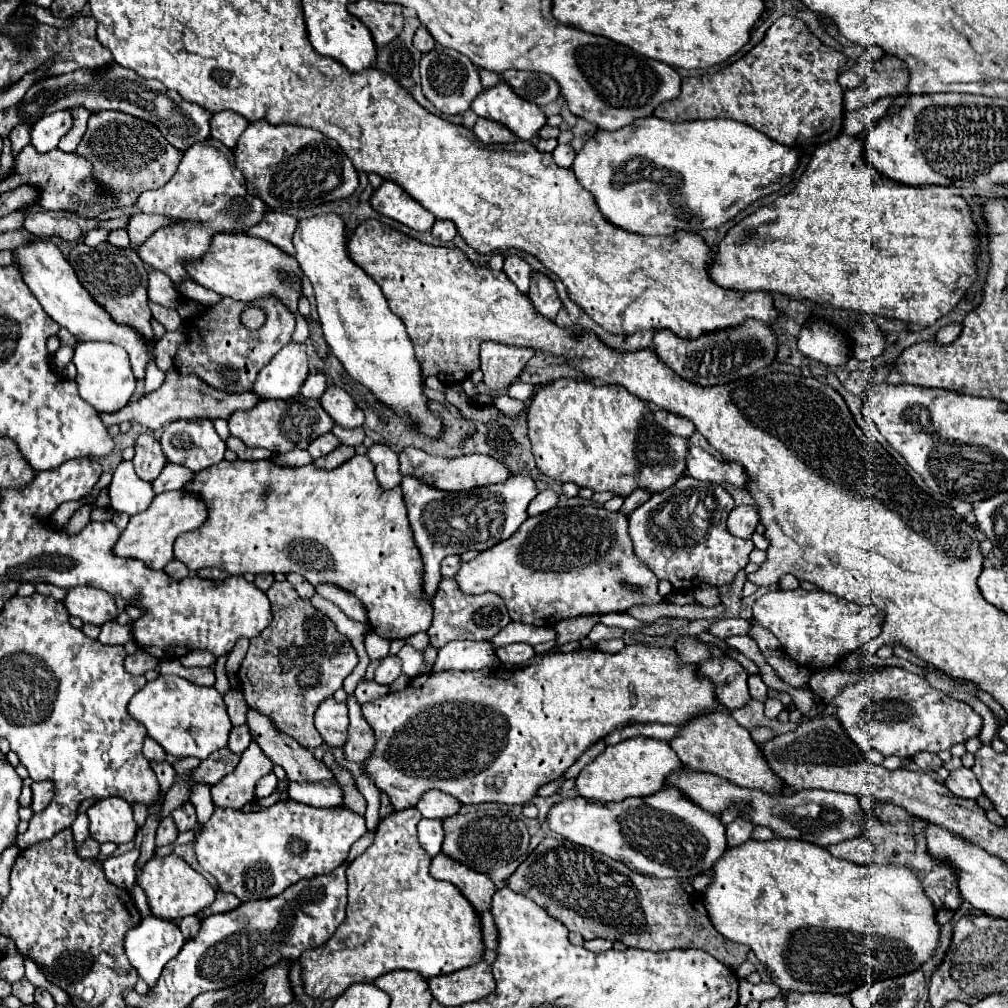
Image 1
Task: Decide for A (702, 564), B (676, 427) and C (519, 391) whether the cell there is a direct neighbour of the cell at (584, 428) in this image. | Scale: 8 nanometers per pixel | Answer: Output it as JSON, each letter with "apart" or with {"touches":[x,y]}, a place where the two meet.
{"A":{"touches":[668,487]},"B":{"touches":[667,429]},"C":{"touches":[533,394]}}

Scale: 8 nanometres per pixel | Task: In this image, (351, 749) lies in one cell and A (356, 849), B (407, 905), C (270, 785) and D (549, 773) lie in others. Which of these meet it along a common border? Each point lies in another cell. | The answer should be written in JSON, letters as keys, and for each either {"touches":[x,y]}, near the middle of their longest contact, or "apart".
{"A":"apart","B":"apart","C":"apart","D":{"touches":[371,731]}}

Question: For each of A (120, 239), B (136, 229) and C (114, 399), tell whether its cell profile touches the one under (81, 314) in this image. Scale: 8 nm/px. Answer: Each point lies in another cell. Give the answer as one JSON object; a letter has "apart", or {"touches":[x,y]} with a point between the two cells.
{"A":"apart","B":"apart","C":{"touches":[117,345]}}

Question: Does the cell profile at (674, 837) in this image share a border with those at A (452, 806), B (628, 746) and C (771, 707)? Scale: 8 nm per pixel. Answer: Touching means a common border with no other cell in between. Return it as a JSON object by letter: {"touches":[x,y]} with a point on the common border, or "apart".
{"A":"apart","B":{"touches":[620,801]},"C":"apart"}

